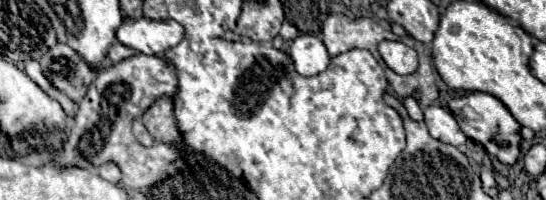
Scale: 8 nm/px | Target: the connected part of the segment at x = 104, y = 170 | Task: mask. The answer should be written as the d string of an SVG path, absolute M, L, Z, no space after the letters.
M105 163L105 165L101 165L101 167L97 169L97 173L99 173L103 179L111 181L111 183L119 183L119 181L121 181L121 171L119 171L119 167L117 167L115 163Z

